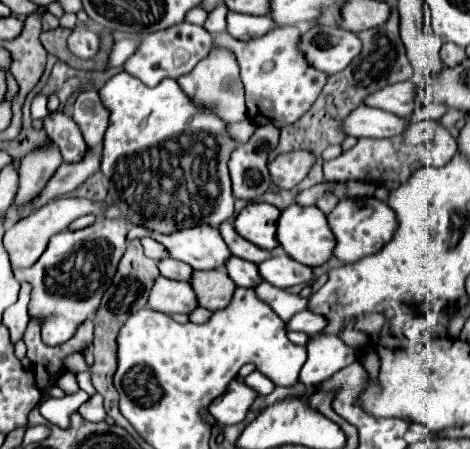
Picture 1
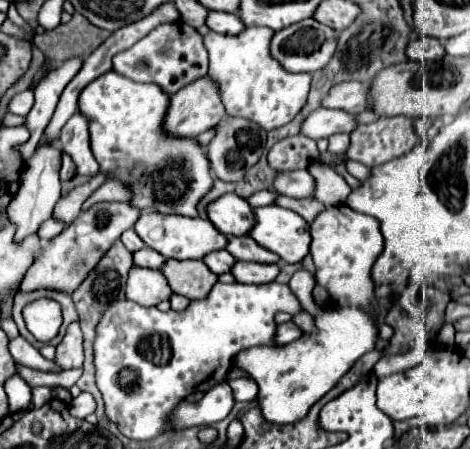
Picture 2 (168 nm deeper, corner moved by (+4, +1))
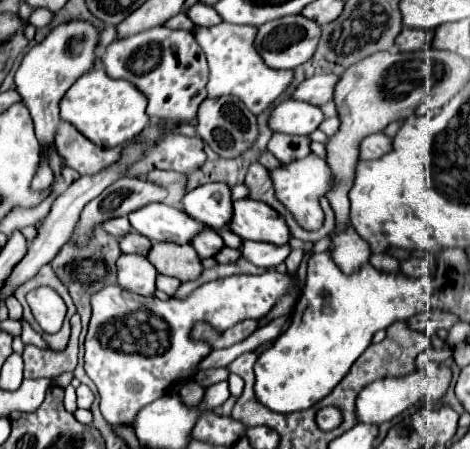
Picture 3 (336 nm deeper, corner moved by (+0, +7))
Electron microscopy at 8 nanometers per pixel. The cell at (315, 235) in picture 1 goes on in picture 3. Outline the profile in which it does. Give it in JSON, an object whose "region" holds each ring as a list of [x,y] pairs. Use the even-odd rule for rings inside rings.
{"region":[[[251,199],[233,201],[233,217],[227,229],[237,233],[241,239],[267,241],[275,245],[285,245],[289,241],[289,229],[285,221],[267,205]]]}

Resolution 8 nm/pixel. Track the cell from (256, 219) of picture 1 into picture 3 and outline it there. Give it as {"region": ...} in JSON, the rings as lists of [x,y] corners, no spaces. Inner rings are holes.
{"region":[[[207,183],[201,185],[181,199],[183,211],[195,221],[211,227],[215,231],[227,227],[231,219],[231,193],[225,183]]]}

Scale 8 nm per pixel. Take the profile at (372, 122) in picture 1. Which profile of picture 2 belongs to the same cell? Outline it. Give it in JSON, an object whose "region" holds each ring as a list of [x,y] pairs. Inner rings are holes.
{"region":[[[317,109],[313,111],[301,125],[303,135],[311,139],[321,139],[321,137],[331,137],[335,133],[351,133],[357,129],[357,119],[353,113],[339,111],[339,109]]]}

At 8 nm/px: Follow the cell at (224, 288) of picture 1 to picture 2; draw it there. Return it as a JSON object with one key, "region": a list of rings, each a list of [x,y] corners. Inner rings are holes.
{"region":[[[167,259],[161,271],[167,277],[171,289],[191,301],[205,299],[217,281],[217,275],[211,273],[203,261]]]}

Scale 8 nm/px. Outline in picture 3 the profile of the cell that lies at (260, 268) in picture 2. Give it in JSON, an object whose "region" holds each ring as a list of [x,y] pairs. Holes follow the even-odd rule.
{"region":[[[223,247],[223,249],[219,249],[217,253],[215,253],[215,261],[217,263],[231,263],[231,261],[237,261],[239,259],[239,251],[237,249],[231,249],[231,247]]]}

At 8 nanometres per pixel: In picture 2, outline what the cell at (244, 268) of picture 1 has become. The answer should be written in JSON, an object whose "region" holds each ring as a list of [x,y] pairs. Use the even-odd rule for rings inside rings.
{"region":[[[225,249],[215,251],[211,255],[205,255],[203,259],[207,263],[207,267],[215,273],[215,275],[223,275],[223,273],[231,273],[233,265],[235,265],[235,257],[229,255]]]}

